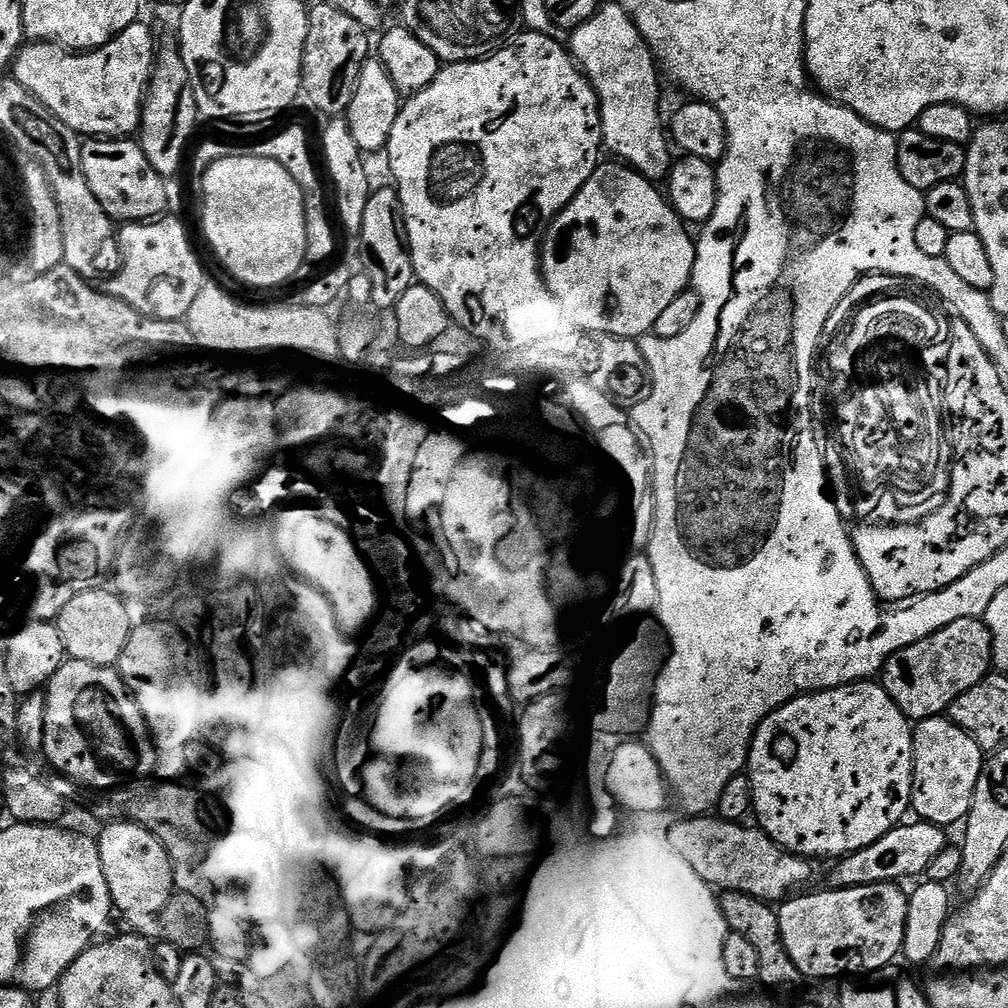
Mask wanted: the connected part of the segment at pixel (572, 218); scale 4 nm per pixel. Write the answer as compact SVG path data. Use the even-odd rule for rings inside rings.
M623 162L612 163L616 164L601 163L600 167L594 170L594 174L586 182L586 186L582 186L582 190L578 190L578 194L574 199L548 225L546 235L542 240L542 268L547 279L558 289L558 295L564 303L564 311L569 321L577 320L580 323L577 325L584 330L609 332L615 336L639 338L655 329L662 310L666 310L666 306L670 306L670 302L674 302L674 298L678 298L678 294L685 292L692 284L692 271L696 261L696 240L694 236L688 233L690 231L689 225L681 220L667 195L661 189L659 192L656 189L659 187L653 181L648 180L635 168Z

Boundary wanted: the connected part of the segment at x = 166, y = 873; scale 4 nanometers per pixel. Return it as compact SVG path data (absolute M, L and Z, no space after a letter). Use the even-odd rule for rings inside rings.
M126 819L109 823L105 828L108 829L98 836L98 843L115 911L129 916L132 922L158 914L176 892L172 863L162 842L150 830Z

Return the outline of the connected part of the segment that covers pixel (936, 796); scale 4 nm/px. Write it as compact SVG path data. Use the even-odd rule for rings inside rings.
M931 716L915 725L916 791L914 812L926 824L949 826L967 821L976 791L986 776L986 752L971 732L944 716Z

